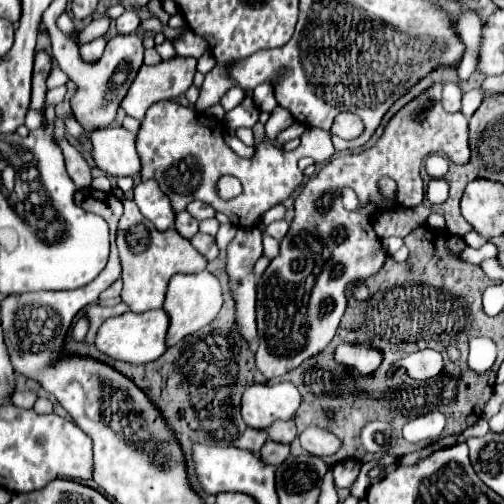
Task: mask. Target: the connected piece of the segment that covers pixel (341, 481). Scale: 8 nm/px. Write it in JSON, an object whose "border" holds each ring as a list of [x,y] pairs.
{"border":[[[345,460],[333,466],[333,478],[335,478],[335,486],[339,488],[351,488],[353,482],[357,480],[361,470],[361,462],[357,460]]]}

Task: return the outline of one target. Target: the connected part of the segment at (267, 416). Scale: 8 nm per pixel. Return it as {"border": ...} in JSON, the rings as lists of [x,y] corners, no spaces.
{"border":[[[257,382],[245,388],[241,414],[251,428],[269,428],[273,420],[289,420],[299,408],[301,396],[291,382]]]}

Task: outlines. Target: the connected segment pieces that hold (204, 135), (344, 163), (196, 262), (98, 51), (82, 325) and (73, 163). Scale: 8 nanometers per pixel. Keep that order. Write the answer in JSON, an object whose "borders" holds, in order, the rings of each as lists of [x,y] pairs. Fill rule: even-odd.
{"borders":[[[[163,100],[163,102],[157,102],[153,104],[143,122],[141,122],[141,130],[137,134],[137,152],[141,156],[141,180],[157,180],[159,182],[159,188],[171,196],[171,206],[175,212],[181,212],[185,210],[185,206],[191,202],[191,200],[201,200],[209,206],[213,206],[217,212],[223,212],[225,216],[229,216],[229,220],[237,226],[237,228],[255,228],[259,224],[259,218],[269,210],[273,208],[275,204],[283,204],[293,192],[297,186],[301,186],[303,182],[303,172],[299,170],[297,166],[297,160],[303,158],[303,156],[311,156],[317,164],[319,162],[327,162],[331,160],[331,156],[335,154],[335,148],[333,148],[333,142],[331,142],[331,134],[325,132],[325,130],[319,130],[319,128],[307,128],[305,134],[300,138],[299,148],[293,150],[293,152],[285,152],[281,150],[279,146],[271,144],[269,140],[261,142],[255,146],[255,152],[251,158],[241,158],[237,156],[225,142],[223,138],[223,124],[215,118],[209,118],[206,114],[199,115],[193,108],[183,106],[175,100]],[[223,174],[231,174],[235,178],[241,180],[243,184],[243,192],[235,198],[235,200],[221,200],[217,194],[215,194],[215,182],[219,176]]],[[[433,84],[421,92],[421,96],[413,98],[389,120],[381,138],[369,150],[333,158],[303,186],[295,200],[291,228],[281,240],[283,252],[279,260],[267,266],[257,284],[259,348],[255,356],[257,368],[267,380],[287,374],[321,352],[337,332],[351,286],[377,274],[385,266],[389,254],[373,230],[373,218],[383,212],[381,204],[385,202],[379,192],[379,180],[383,176],[393,178],[397,184],[397,204],[414,208],[425,198],[419,174],[425,156],[439,152],[458,165],[468,163],[471,151],[467,146],[467,118],[445,112],[441,92],[443,84]],[[451,144],[455,144],[455,148],[451,148]],[[359,184],[363,184],[363,188],[359,188]],[[345,186],[357,194],[357,210],[343,206],[341,190]]],[[[125,200],[125,212],[119,220],[117,230],[117,248],[123,266],[123,292],[121,298],[129,306],[131,312],[145,312],[163,308],[167,284],[177,272],[201,272],[207,268],[207,258],[193,248],[189,240],[185,240],[175,228],[165,232],[155,230],[155,226],[139,212],[133,200]]],[[[95,38],[95,40],[91,40],[79,48],[79,52],[83,54],[83,60],[89,60],[89,62],[99,60],[103,50],[105,50],[105,38]]],[[[79,314],[79,316],[73,320],[73,326],[71,326],[71,338],[83,340],[85,334],[87,334],[87,328],[89,328],[87,322],[89,322],[87,316],[85,316],[85,314]]],[[[67,140],[57,142],[63,150],[67,172],[77,188],[89,188],[91,184],[91,167],[78,150],[75,150]]]]}

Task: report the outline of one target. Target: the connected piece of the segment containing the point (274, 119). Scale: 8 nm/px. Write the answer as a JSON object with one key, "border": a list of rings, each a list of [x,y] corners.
{"border":[[[277,106],[277,108],[271,112],[271,116],[269,116],[267,124],[265,124],[267,138],[269,138],[269,140],[275,140],[277,134],[279,134],[281,130],[285,130],[287,126],[291,126],[291,124],[293,124],[293,116],[291,116],[291,112],[287,112],[285,108]]]}

